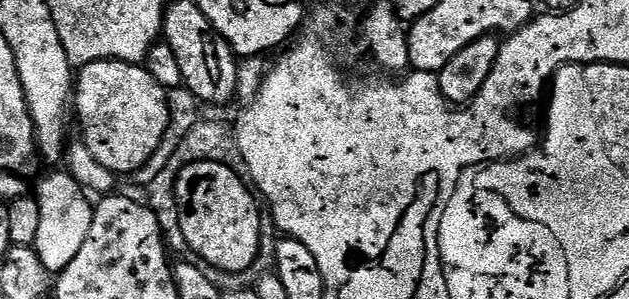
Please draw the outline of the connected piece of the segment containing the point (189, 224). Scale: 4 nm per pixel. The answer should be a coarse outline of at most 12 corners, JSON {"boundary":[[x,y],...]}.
{"boundary":[[213,162],[176,179],[181,230],[216,271],[259,257],[248,182]]}

